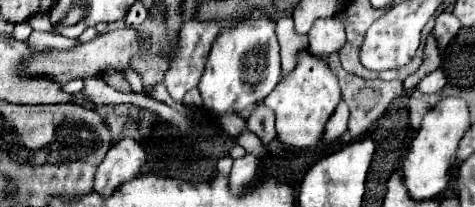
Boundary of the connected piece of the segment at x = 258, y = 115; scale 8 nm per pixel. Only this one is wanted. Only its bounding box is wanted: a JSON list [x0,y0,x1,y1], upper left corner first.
[246,104,276,144]

